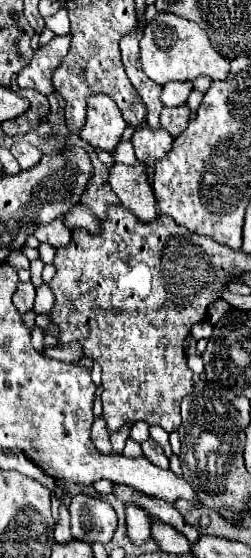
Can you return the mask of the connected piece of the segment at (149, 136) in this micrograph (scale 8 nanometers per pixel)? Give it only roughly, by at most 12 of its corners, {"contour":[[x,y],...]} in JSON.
{"contour":[[139,126],[131,138],[139,162],[153,166],[171,150],[165,130]]}

